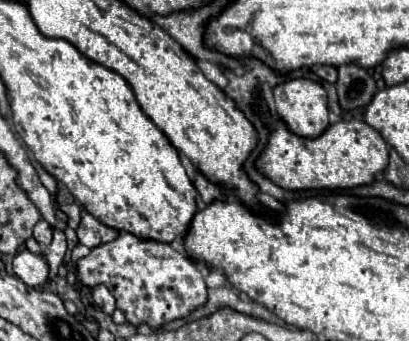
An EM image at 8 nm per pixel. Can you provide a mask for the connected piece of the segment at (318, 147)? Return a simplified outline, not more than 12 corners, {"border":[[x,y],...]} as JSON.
{"border":[[363,120],[313,140],[271,126],[255,166],[285,190],[369,186],[389,164]]}

